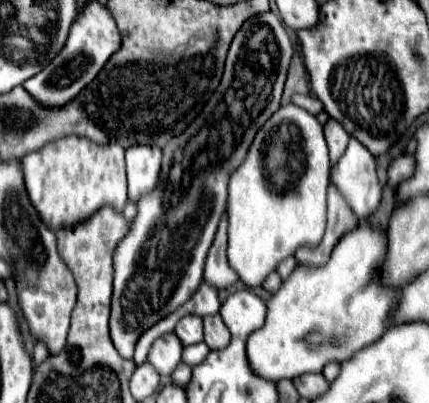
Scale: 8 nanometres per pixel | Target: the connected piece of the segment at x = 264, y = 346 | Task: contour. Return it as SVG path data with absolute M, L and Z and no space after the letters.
M359 225L355 231L349 231L335 245L331 259L323 267L305 267L297 265L291 277L283 281L281 289L267 301L267 321L261 329L249 335L247 339L247 359L251 371L265 379L277 383L279 379L291 379L299 373L321 373L323 365L329 361L347 361L355 351L371 341L377 341L387 325L387 289L375 283L375 273L379 271L387 249L387 237L369 225Z

